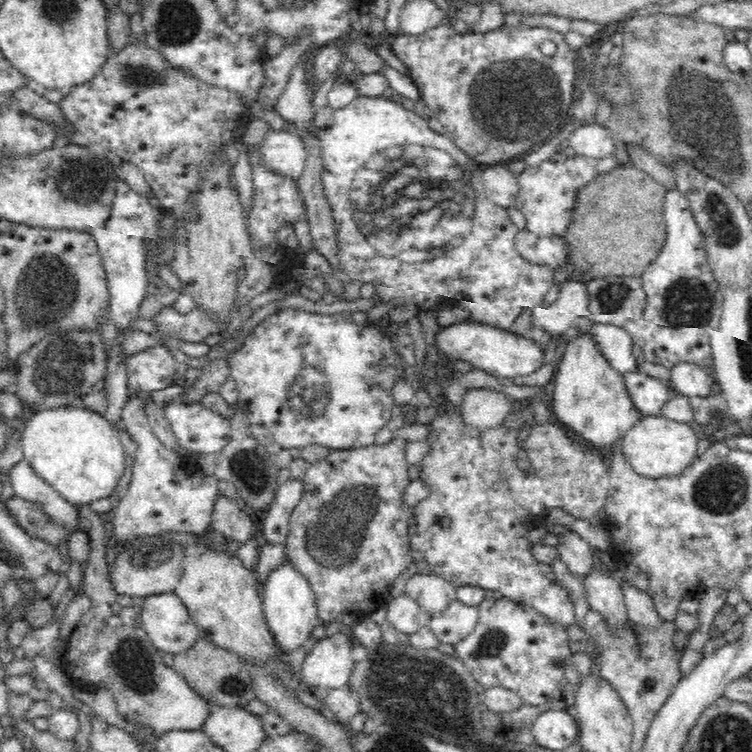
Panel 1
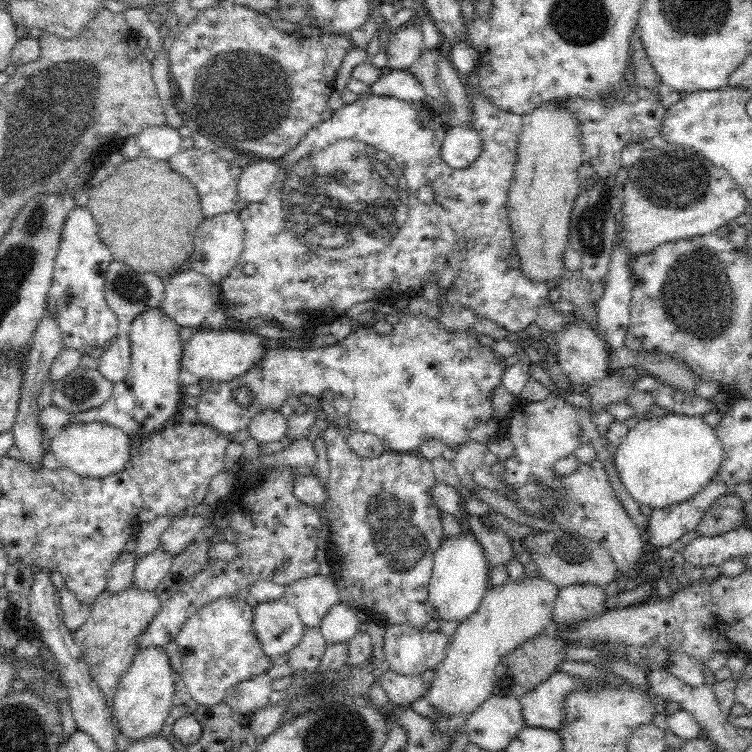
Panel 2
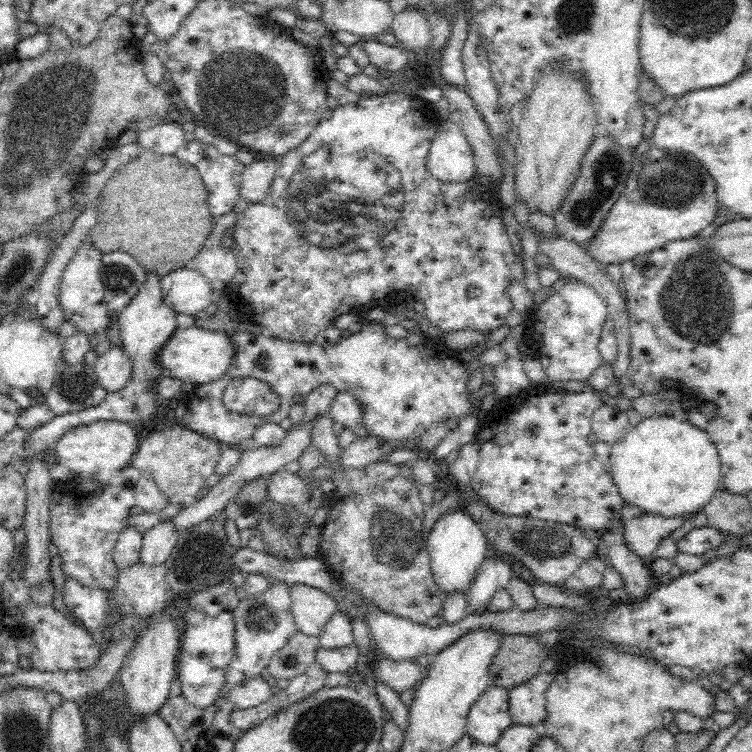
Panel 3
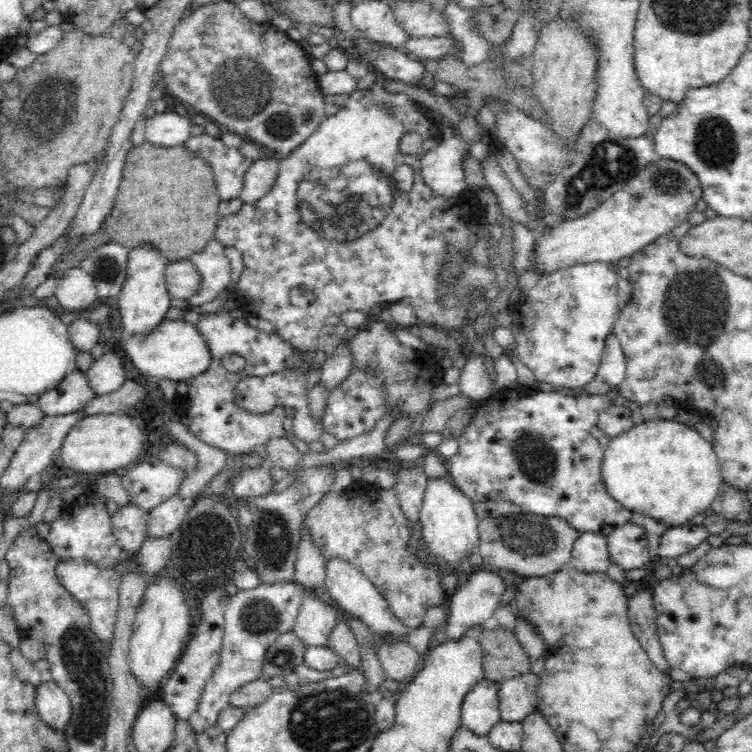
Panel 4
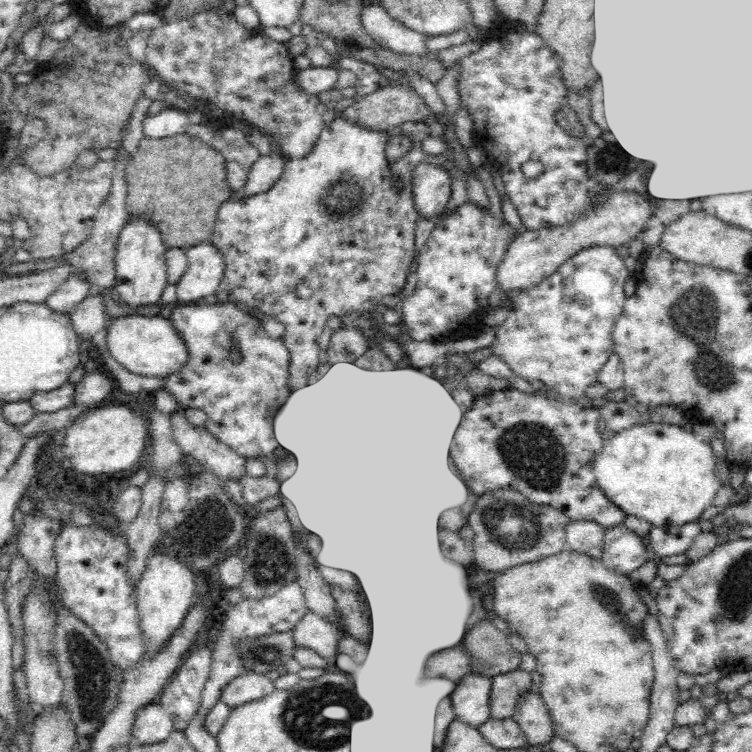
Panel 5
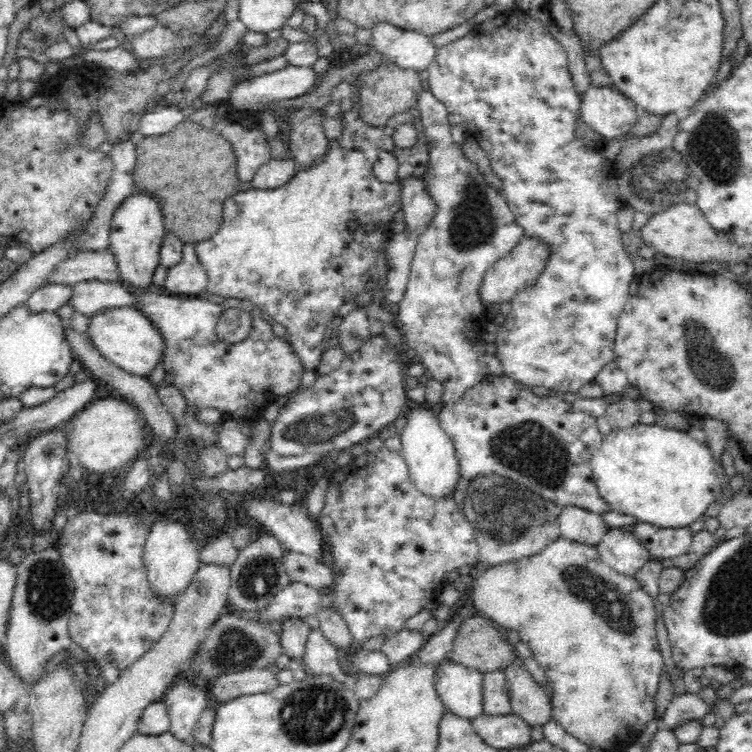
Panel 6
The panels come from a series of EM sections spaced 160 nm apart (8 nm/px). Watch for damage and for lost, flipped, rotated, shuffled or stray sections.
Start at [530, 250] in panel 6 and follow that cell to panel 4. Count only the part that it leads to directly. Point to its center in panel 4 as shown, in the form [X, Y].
[661, 196]

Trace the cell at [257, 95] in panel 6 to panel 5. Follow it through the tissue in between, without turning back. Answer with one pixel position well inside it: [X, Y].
[317, 81]

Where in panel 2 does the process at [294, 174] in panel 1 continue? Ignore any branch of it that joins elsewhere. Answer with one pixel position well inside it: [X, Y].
[462, 146]

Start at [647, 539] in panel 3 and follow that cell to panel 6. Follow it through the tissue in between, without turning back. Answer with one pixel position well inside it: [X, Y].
[623, 552]

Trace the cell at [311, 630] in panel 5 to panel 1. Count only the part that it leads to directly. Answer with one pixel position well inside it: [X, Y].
[431, 594]

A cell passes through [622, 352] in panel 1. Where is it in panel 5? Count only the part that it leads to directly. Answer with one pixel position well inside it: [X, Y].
[92, 391]

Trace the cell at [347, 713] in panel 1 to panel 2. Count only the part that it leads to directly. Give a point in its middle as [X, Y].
[401, 690]

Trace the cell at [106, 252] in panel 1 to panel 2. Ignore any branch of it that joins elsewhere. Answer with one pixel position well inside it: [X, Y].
[614, 308]

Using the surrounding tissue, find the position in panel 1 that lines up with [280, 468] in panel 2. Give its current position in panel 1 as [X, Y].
[464, 467]

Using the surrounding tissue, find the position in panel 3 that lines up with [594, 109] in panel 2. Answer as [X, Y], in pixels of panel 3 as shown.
[594, 109]

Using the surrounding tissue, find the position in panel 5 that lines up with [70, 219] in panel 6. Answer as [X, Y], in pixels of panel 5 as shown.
[70, 219]

